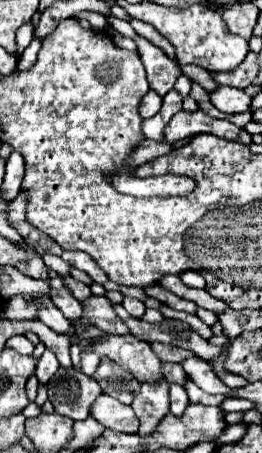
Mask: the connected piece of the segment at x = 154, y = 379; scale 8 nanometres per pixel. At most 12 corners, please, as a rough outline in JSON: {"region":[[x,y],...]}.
{"region":[[136,336],[92,340],[82,372],[94,374],[112,358],[140,384],[164,380],[162,362]]}

